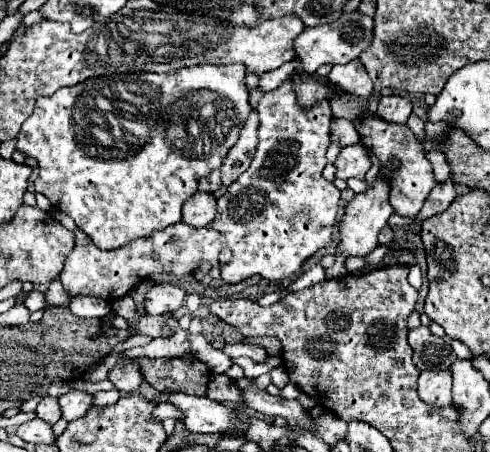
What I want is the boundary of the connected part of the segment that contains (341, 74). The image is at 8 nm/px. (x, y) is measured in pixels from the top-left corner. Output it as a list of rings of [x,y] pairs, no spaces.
[[[353,60],[345,66],[333,66],[333,70],[329,72],[329,80],[339,88],[343,88],[345,92],[351,92],[363,98],[369,98],[373,90],[373,82],[359,60]]]

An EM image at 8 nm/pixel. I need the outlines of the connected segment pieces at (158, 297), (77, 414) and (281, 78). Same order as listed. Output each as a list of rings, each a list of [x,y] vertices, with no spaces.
[[[169,283],[157,284],[147,292],[145,310],[147,314],[173,312],[183,304],[183,298],[185,298],[185,290],[179,286]]]
[[[71,390],[63,396],[59,396],[59,406],[61,406],[61,416],[65,420],[69,420],[69,422],[77,420],[91,408],[91,394]]]
[[[295,58],[295,60],[287,62],[285,66],[277,68],[277,70],[271,70],[271,72],[261,74],[259,88],[261,88],[263,92],[271,92],[271,90],[275,90],[277,86],[281,86],[281,82],[285,82],[287,78],[291,78],[293,74],[297,74],[297,72],[301,72],[301,70],[303,70],[301,60],[299,60],[299,58]]]

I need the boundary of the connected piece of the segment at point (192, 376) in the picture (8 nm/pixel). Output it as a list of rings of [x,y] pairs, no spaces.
[[[193,354],[181,358],[137,358],[143,378],[159,392],[185,392],[193,396],[205,396],[209,370]]]

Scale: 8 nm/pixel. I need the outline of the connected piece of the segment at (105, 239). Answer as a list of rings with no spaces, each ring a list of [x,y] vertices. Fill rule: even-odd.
[[[201,64],[201,66],[191,66],[191,68],[165,72],[165,74],[143,72],[143,74],[113,74],[113,76],[101,76],[101,78],[89,78],[85,82],[79,82],[77,86],[59,88],[51,96],[37,98],[31,118],[21,126],[21,132],[17,134],[17,140],[19,140],[17,150],[23,148],[27,156],[39,162],[39,178],[35,180],[35,192],[45,194],[55,208],[69,214],[75,220],[77,228],[81,228],[101,250],[121,248],[131,240],[149,236],[155,230],[163,230],[171,224],[177,224],[181,220],[181,206],[193,196],[193,192],[197,192],[199,178],[209,176],[213,170],[221,168],[225,154],[229,154],[229,150],[237,144],[237,134],[241,132],[241,126],[245,126],[245,118],[249,118],[249,114],[253,112],[249,104],[249,90],[245,84],[245,76],[247,76],[247,70],[241,64],[225,64],[225,66]]]

